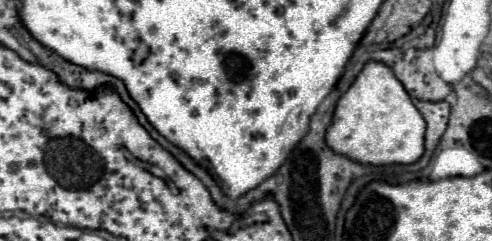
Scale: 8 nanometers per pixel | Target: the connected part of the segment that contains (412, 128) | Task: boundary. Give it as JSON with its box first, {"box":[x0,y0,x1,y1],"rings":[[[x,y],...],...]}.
{"box":[326,60,426,164],"rings":[[[368,60],[348,92],[338,100],[332,124],[326,130],[326,144],[336,154],[346,154],[356,162],[412,164],[424,154],[424,132],[426,122],[392,68]]]}

